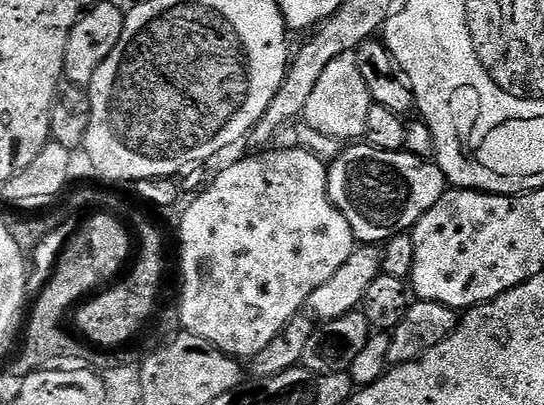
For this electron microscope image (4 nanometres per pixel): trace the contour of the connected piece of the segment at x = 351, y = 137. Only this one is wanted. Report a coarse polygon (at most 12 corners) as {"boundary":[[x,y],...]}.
{"boundary":[[354,54],[329,61],[302,118],[359,141],[371,94]]}

